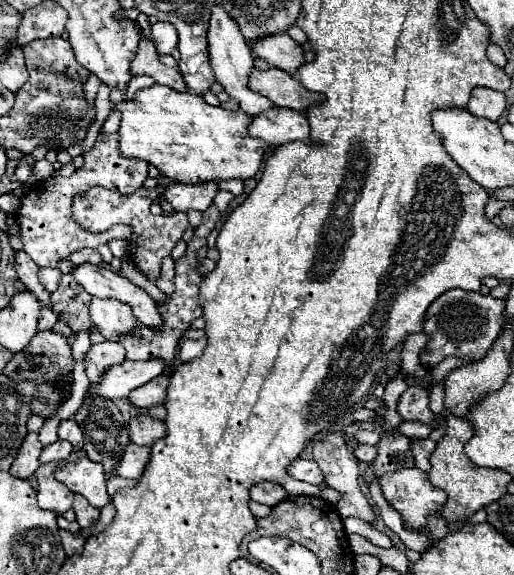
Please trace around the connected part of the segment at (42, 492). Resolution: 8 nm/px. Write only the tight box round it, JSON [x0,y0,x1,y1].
[35,451,81,513]

